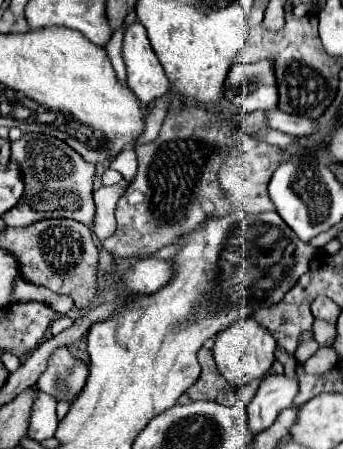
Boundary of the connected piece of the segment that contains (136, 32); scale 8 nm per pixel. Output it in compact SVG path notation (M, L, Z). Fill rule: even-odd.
M139 21L127 25L123 33L123 61L129 87L143 107L169 91L169 81L151 49L145 27Z

